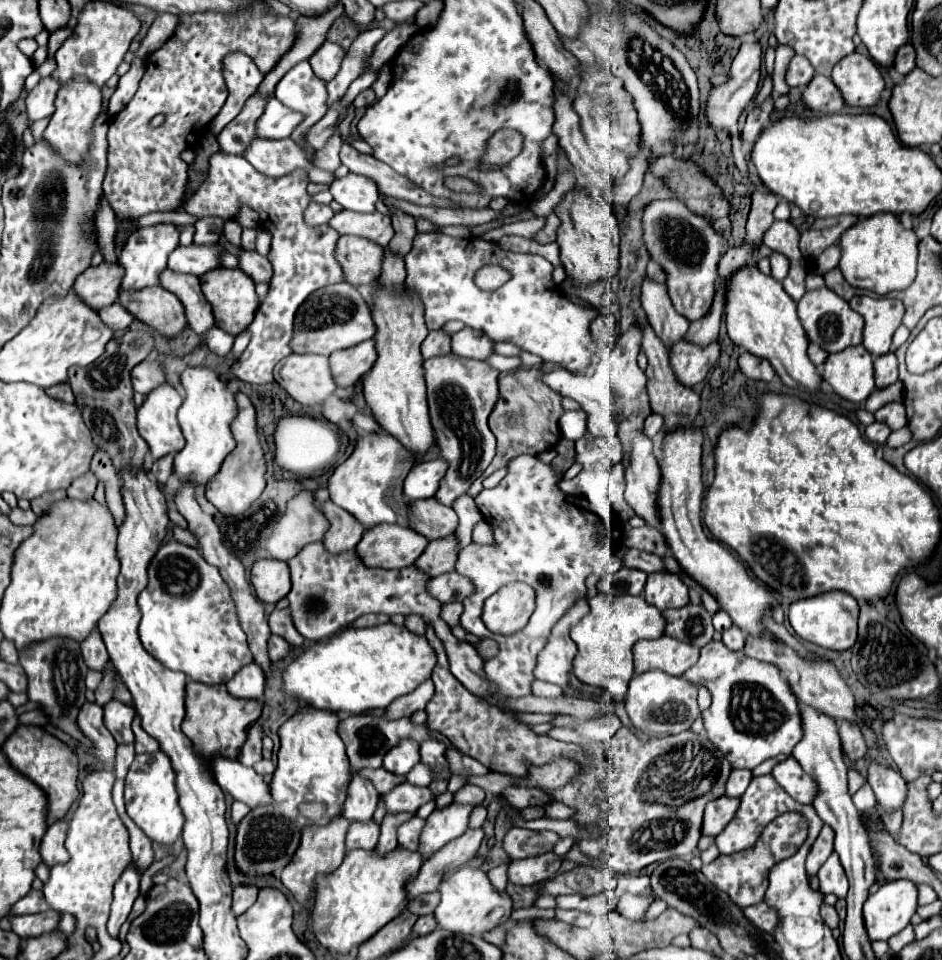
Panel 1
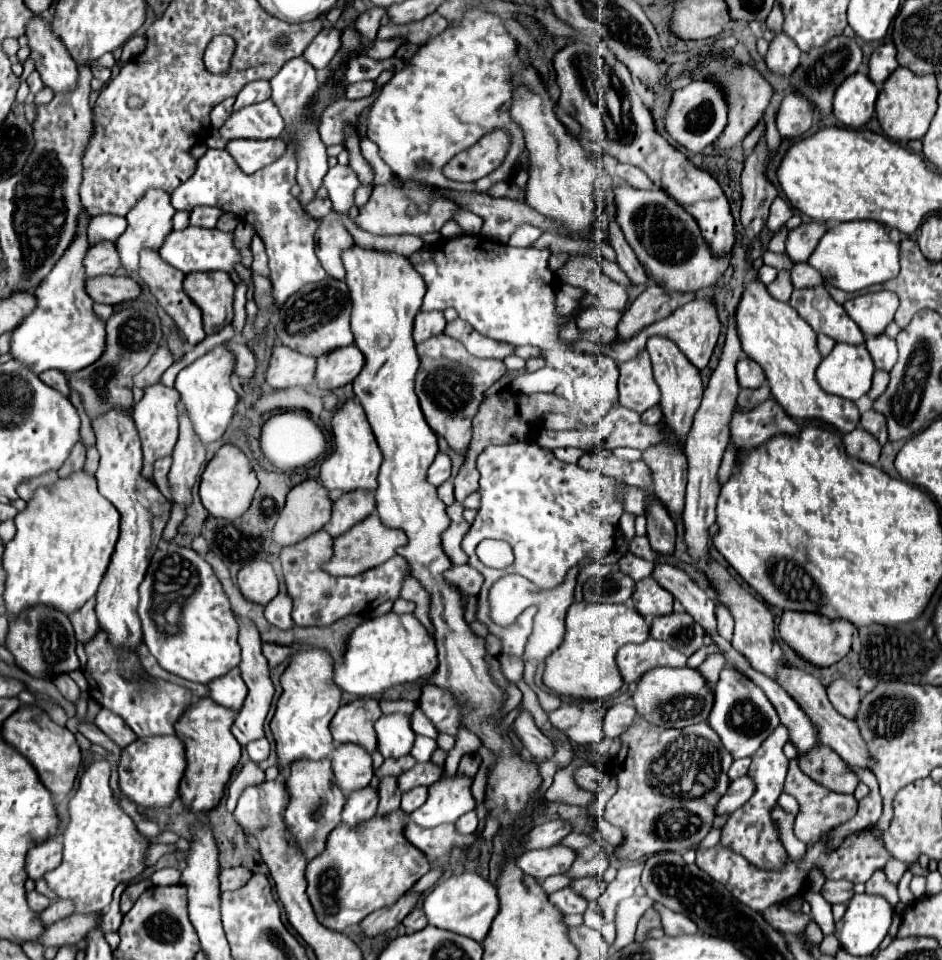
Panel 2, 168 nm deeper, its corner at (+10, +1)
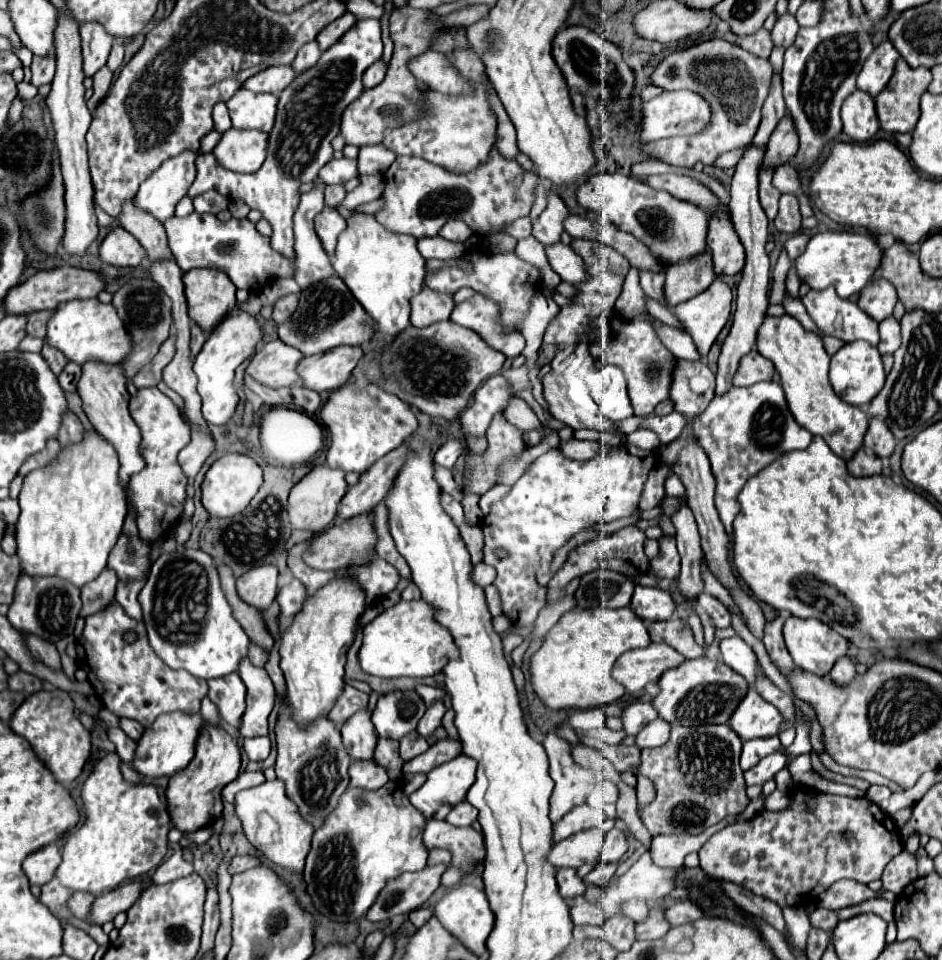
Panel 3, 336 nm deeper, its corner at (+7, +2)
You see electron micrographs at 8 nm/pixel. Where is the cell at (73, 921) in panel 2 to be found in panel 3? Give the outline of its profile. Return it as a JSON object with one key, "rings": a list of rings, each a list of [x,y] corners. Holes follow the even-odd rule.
{"rings":[[[132,881],[126,885],[120,885],[118,889],[112,889],[104,895],[98,895],[92,905],[92,915],[88,923],[104,925],[106,921],[112,921],[118,913],[128,911],[132,903],[142,895],[144,881]]]}

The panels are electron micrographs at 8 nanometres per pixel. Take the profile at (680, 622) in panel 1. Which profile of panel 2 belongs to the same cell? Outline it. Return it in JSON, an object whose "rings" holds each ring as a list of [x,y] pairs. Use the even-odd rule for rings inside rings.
{"rings":[[[687,612],[657,616],[651,622],[651,636],[669,642],[675,650],[683,652],[685,656],[693,654],[693,650],[703,646],[703,634],[705,630]]]}

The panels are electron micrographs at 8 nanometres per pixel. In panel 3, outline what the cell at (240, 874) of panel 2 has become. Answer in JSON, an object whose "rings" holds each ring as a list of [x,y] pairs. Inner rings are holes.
{"rings":[[[238,855],[238,857],[232,859],[228,871],[230,871],[232,875],[236,875],[236,873],[242,873],[242,871],[252,869],[252,867],[256,867],[256,865],[260,865],[260,861],[258,861],[256,857],[252,857],[252,855]]]}

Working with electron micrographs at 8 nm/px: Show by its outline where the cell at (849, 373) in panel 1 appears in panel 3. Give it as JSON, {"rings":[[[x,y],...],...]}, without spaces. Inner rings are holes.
{"rings":[[[854,341],[854,343],[846,343],[834,357],[830,363],[830,383],[836,391],[836,395],[840,399],[844,399],[850,405],[864,405],[870,403],[880,389],[884,387],[886,381],[886,373],[882,367],[882,359],[876,347],[868,345],[866,341]]]}

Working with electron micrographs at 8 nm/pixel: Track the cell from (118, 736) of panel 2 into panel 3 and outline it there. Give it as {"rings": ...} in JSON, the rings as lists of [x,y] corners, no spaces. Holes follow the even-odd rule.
{"rings":[[[120,719],[120,729],[122,729],[128,737],[132,737],[134,741],[138,741],[138,739],[142,737],[142,733],[144,733],[144,727],[142,727],[140,723],[132,721],[132,719]]]}

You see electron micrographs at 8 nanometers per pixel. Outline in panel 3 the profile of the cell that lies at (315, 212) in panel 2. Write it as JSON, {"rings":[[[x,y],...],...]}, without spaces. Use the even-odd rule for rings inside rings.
{"rings":[[[344,183],[340,185],[326,185],[324,187],[324,199],[326,199],[326,205],[328,207],[336,207],[346,195],[346,189],[344,189]]]}

